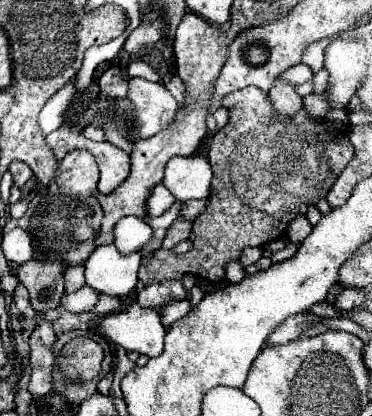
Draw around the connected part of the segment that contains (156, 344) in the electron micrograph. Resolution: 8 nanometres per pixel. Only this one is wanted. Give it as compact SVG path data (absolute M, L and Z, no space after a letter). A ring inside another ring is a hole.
M136 301L124 311L102 317L100 335L112 343L122 345L126 351L156 357L164 349L166 329L160 325L160 317L152 309L142 309Z

